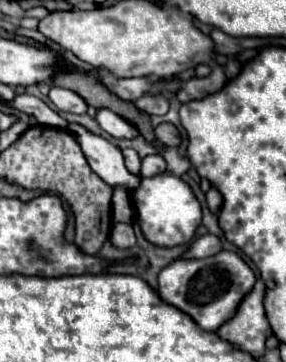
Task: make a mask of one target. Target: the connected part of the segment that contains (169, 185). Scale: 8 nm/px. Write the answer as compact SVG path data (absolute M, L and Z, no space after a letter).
M166 172L160 176L142 178L140 188L132 192L132 202L136 206L136 222L140 224L144 236L158 246L178 246L190 242L202 220L200 204L190 186Z

